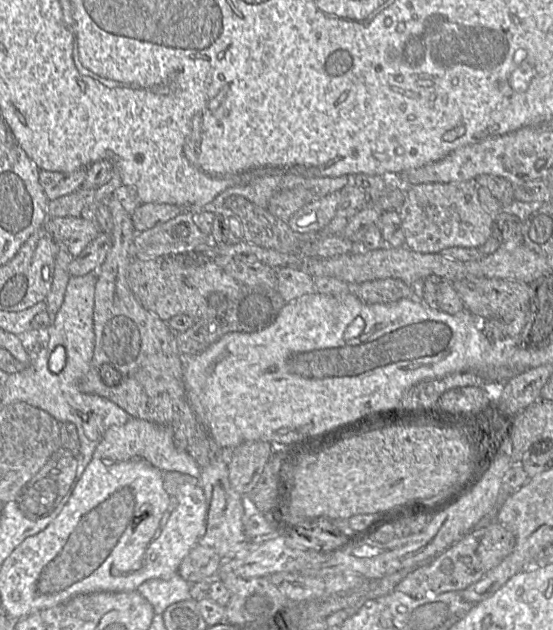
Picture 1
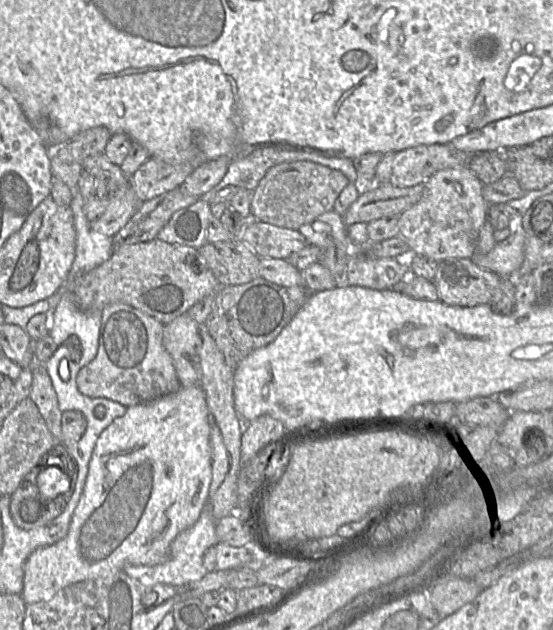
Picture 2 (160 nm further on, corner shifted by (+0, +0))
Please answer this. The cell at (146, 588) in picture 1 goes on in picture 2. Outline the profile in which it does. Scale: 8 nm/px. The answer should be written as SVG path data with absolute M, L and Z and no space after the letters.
M206 502L198 520L188 529L176 536L170 545L168 559L163 563L145 565L126 565L122 570L128 576L140 580L145 585L167 584L182 586L189 582L194 582L203 578L208 571L203 565L205 551L218 543L215 533L216 520L210 511L210 506Z

